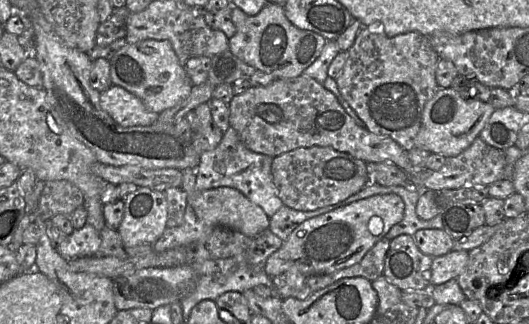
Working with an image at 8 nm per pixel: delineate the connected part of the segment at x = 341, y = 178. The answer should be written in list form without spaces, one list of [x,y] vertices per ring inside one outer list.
[[[332,147],[297,148],[273,158],[271,173],[276,195],[283,204],[298,211],[313,211],[344,201],[368,183],[368,167],[363,160]]]

